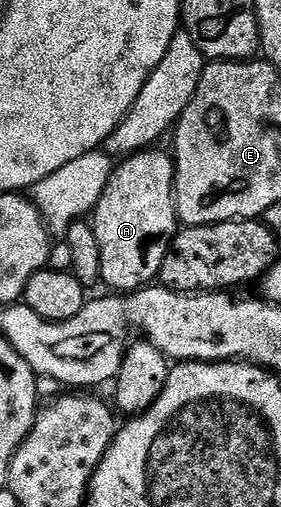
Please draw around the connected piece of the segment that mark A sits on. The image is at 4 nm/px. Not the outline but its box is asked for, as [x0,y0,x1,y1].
[90,148,178,292]

